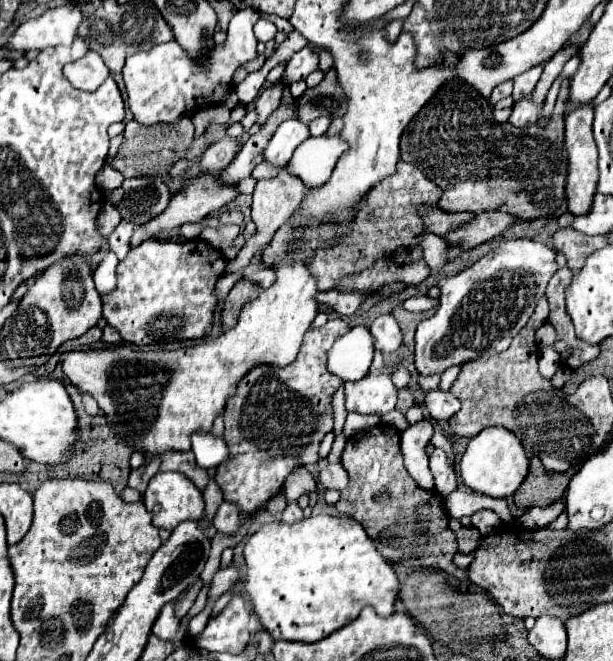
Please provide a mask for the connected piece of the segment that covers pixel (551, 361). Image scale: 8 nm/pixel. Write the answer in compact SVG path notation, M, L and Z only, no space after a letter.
M543 347L541 357L539 357L539 373L545 379L551 379L559 367L559 355L553 351L553 347Z

